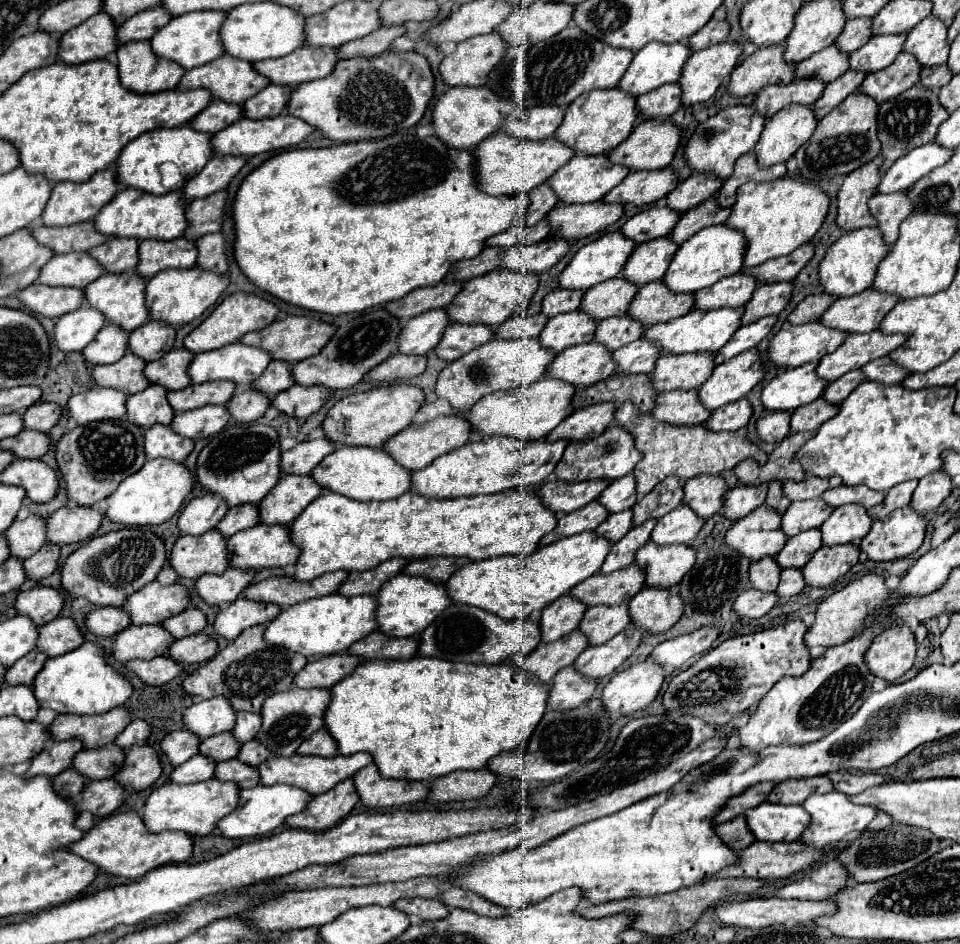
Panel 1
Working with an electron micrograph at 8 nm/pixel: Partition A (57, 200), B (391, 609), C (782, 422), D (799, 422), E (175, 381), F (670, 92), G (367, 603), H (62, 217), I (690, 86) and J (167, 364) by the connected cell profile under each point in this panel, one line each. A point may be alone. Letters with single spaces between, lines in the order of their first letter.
A H
B
C
D
E J
F
G
I

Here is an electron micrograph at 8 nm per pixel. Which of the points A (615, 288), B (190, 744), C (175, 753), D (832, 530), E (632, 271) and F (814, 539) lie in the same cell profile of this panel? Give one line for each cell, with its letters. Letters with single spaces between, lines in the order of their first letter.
A
B C
D
E
F

